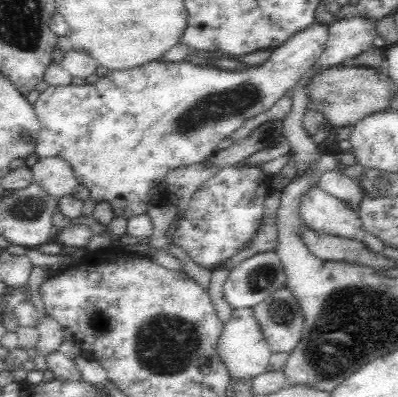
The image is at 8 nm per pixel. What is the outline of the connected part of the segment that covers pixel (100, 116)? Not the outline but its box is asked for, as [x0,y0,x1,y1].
[34,20,330,215]

